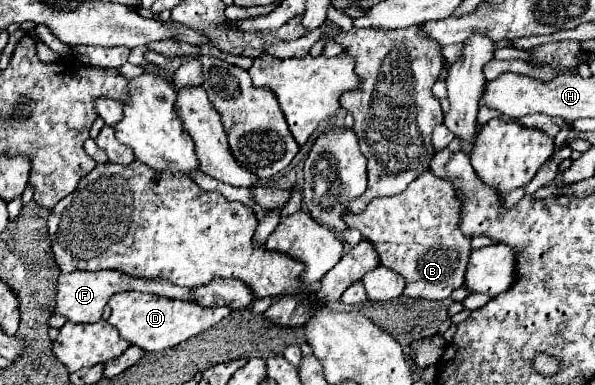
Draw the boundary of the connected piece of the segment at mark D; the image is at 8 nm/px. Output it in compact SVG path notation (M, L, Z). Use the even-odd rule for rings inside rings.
M118 292L108 300L112 314L108 322L120 332L124 340L136 344L148 352L160 352L172 348L202 330L218 324L224 316L230 314L230 308L204 308L198 304L190 304L184 300L172 300L164 296L152 296L144 292Z

